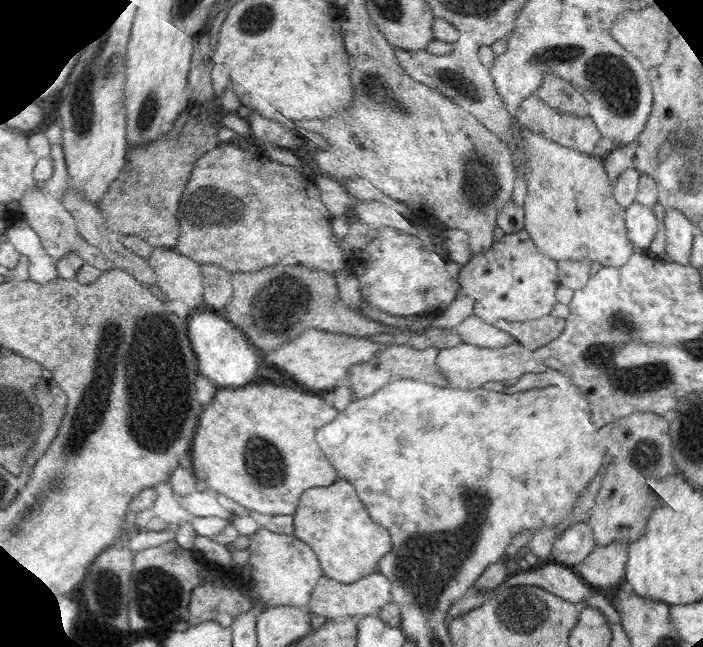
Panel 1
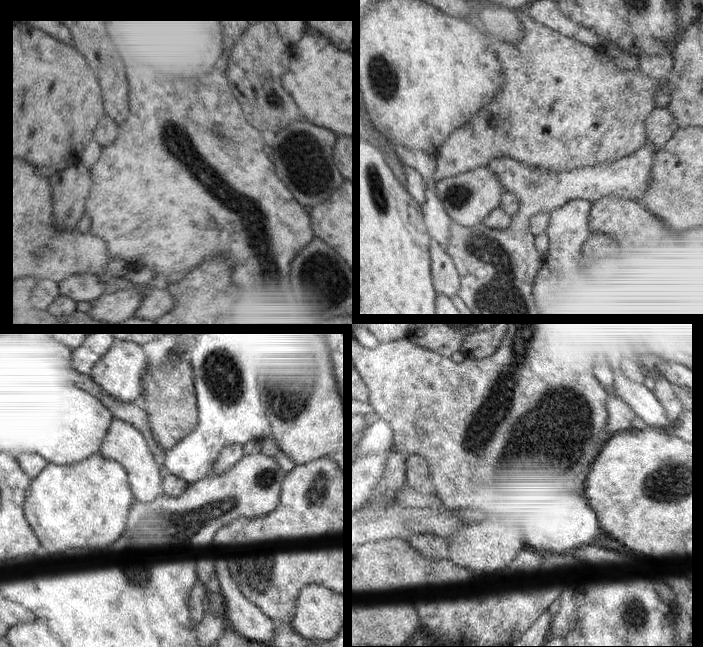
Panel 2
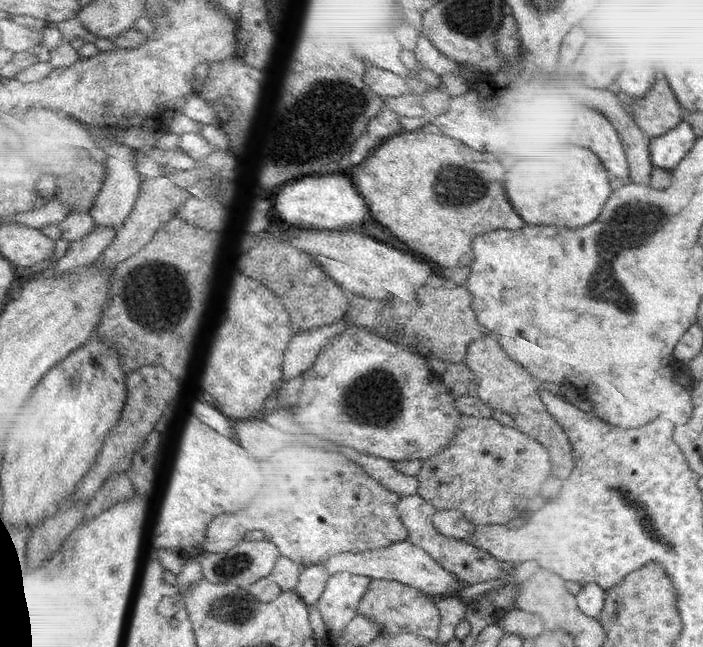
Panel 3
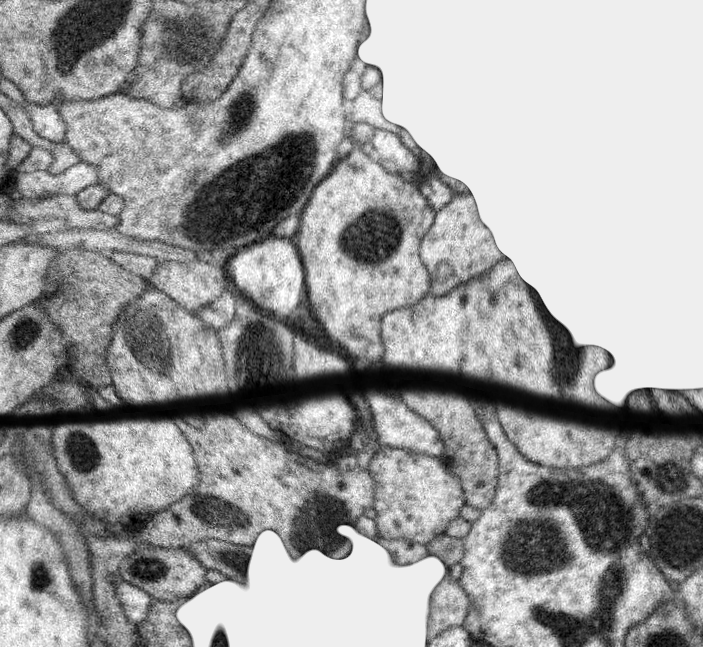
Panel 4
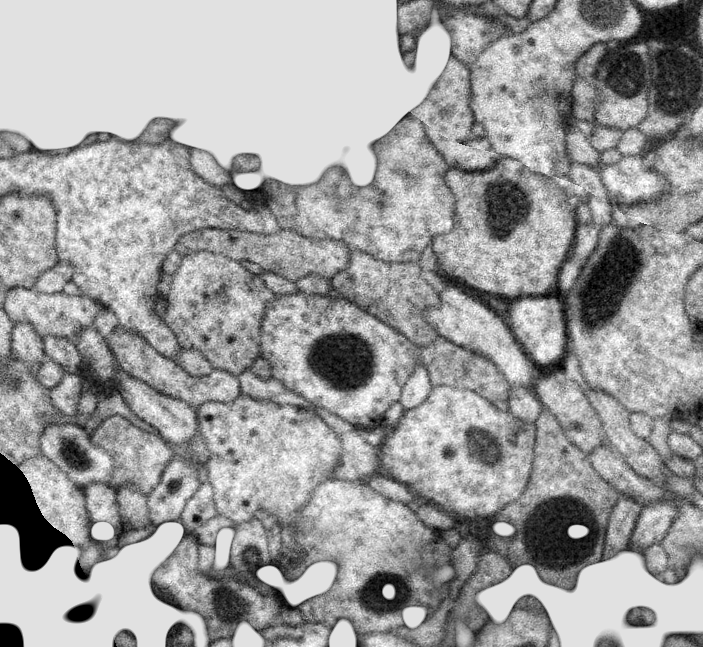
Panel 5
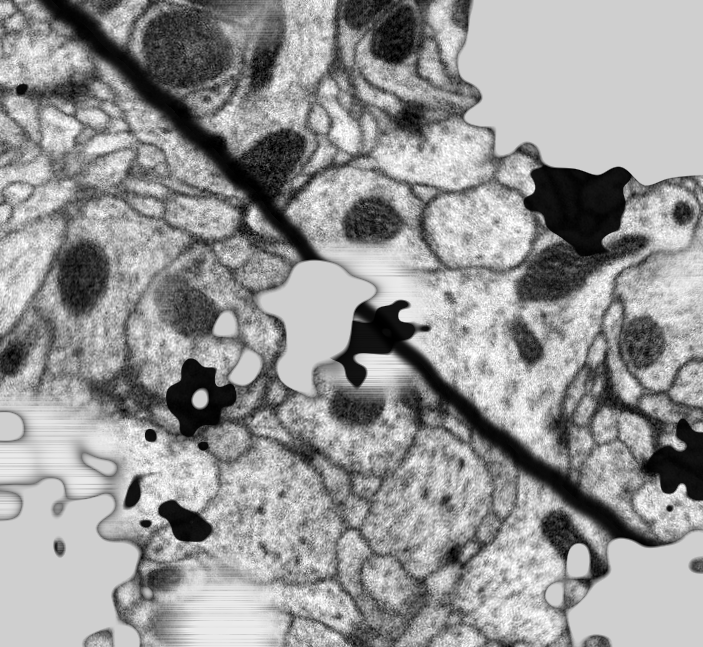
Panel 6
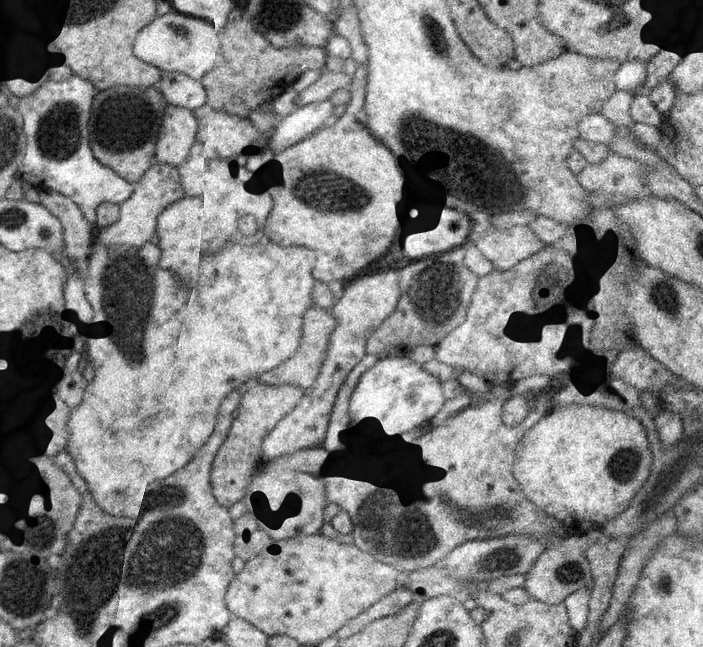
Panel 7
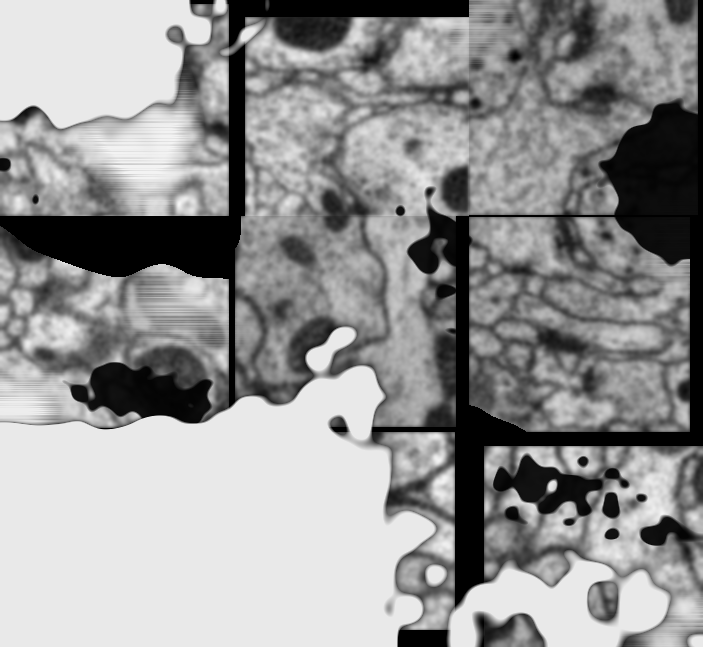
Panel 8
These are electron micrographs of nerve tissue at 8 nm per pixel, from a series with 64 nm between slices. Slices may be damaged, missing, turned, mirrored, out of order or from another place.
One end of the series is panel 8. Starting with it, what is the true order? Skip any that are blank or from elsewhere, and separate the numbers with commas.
8, 5, 3, 6, 2, 1, 4, 7

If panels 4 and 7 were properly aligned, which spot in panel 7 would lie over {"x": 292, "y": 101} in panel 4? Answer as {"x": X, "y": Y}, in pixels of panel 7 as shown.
{"x": 414, "y": 72}

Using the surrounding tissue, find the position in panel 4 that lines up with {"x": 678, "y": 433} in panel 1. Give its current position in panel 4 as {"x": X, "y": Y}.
{"x": 669, "y": 509}

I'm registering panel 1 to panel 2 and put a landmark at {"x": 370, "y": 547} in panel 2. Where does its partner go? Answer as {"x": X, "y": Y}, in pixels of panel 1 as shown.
{"x": 102, "y": 211}

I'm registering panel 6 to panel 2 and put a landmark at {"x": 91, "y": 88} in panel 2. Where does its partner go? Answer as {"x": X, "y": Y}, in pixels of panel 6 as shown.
{"x": 478, "y": 487}

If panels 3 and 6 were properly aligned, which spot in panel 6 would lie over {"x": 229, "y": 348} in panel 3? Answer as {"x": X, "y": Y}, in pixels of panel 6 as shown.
{"x": 219, "y": 352}

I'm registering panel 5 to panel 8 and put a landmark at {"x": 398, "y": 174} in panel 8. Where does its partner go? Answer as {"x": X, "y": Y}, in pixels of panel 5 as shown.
{"x": 330, "y": 549}

